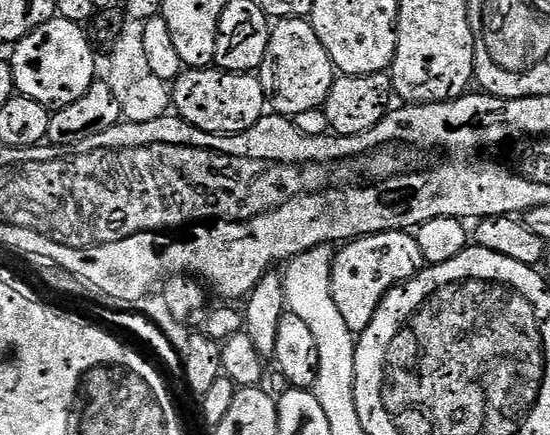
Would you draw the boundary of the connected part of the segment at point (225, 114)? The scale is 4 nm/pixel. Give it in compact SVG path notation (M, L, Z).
M214 66L187 69L173 83L173 107L178 118L214 135L236 135L248 131L263 118L269 104L261 89L258 74L245 71L221 71Z

